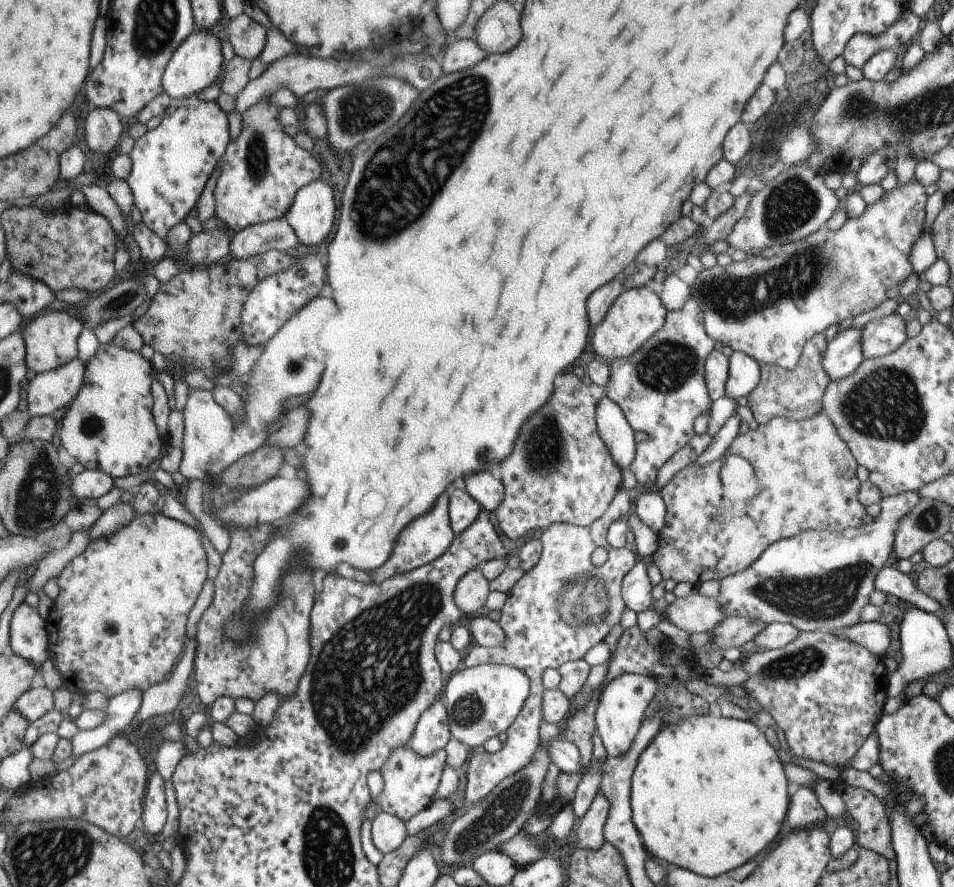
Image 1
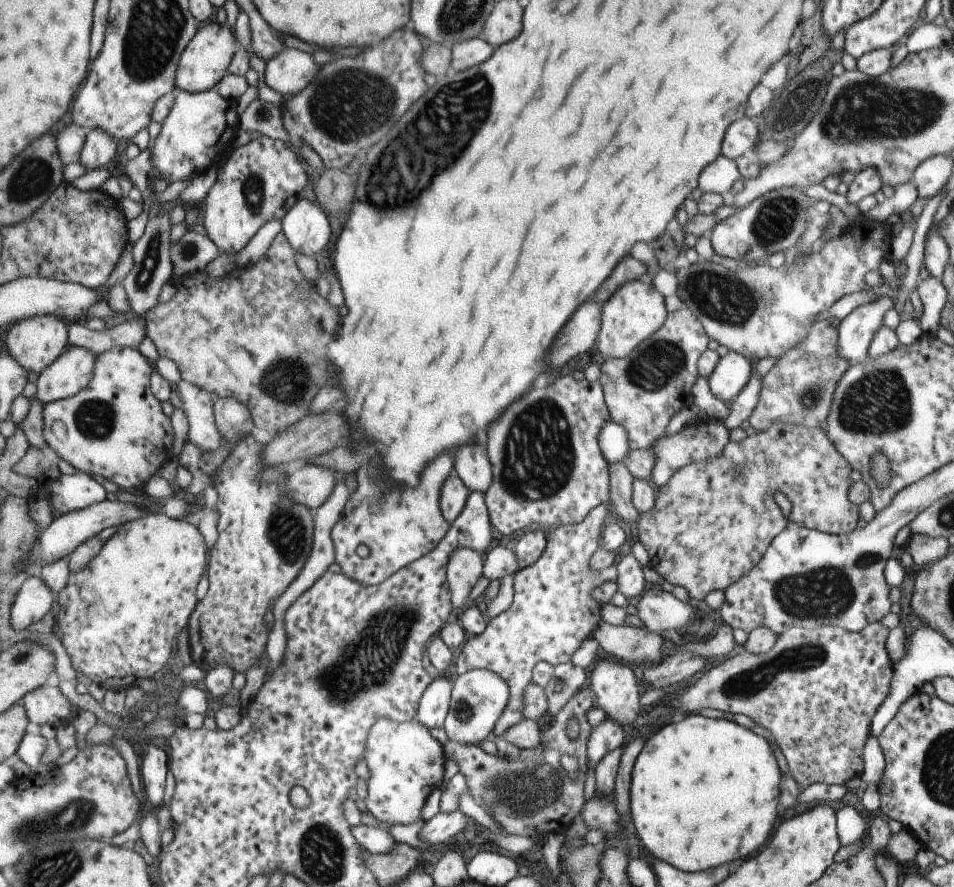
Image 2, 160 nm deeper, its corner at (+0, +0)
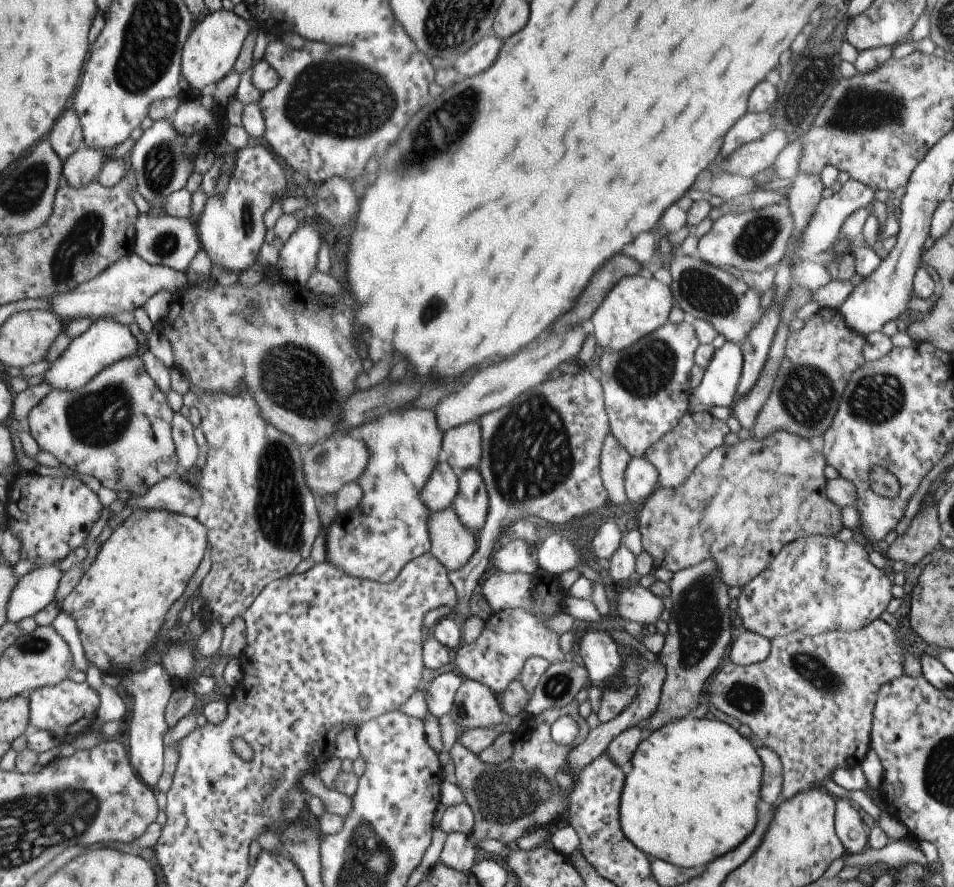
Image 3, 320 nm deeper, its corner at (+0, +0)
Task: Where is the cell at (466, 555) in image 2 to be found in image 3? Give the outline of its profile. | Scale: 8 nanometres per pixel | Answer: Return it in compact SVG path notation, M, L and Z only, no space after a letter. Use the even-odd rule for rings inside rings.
M455 508L435 512L431 520L432 553L448 571L459 570L478 552L475 534L465 528Z

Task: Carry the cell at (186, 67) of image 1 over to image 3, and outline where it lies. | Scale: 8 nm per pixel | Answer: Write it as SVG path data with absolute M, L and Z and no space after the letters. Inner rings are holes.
M231 10L209 12L195 26L190 39L187 40L182 56L182 77L189 82L189 86L197 94L204 93L218 83L222 83L234 71L239 56L242 54L242 48L247 38L251 36L251 30L258 32L259 29L259 26L253 28L249 20L244 20Z

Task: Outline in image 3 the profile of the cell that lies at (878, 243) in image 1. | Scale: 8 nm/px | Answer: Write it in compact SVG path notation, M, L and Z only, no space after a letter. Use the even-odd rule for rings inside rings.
M677 253L669 264L669 274L672 303L676 303L689 319L709 322L725 342L740 345L767 310L760 307L763 292L748 288L740 277L735 278L721 268L693 256Z

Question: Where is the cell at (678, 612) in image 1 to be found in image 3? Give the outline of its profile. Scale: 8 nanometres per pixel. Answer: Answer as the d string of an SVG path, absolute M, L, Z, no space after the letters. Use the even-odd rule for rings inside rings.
M636 585L623 588L617 594L615 610L625 621L636 622L642 628L651 630L655 622L664 617L666 603L653 592Z

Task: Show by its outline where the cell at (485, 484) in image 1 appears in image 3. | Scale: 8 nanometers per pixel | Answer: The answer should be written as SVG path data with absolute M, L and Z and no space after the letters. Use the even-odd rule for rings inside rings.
M469 422L449 430L443 442L442 462L449 462L458 478L465 470L480 468L483 446L479 422Z

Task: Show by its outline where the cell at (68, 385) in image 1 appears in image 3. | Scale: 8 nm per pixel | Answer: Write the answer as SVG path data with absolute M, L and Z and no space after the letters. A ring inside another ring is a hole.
M108 317L95 318L91 330L73 339L71 345L53 362L53 366L44 375L44 381L52 390L79 390L86 387L107 366L127 356L134 356L137 350L139 350L139 342L129 326Z

